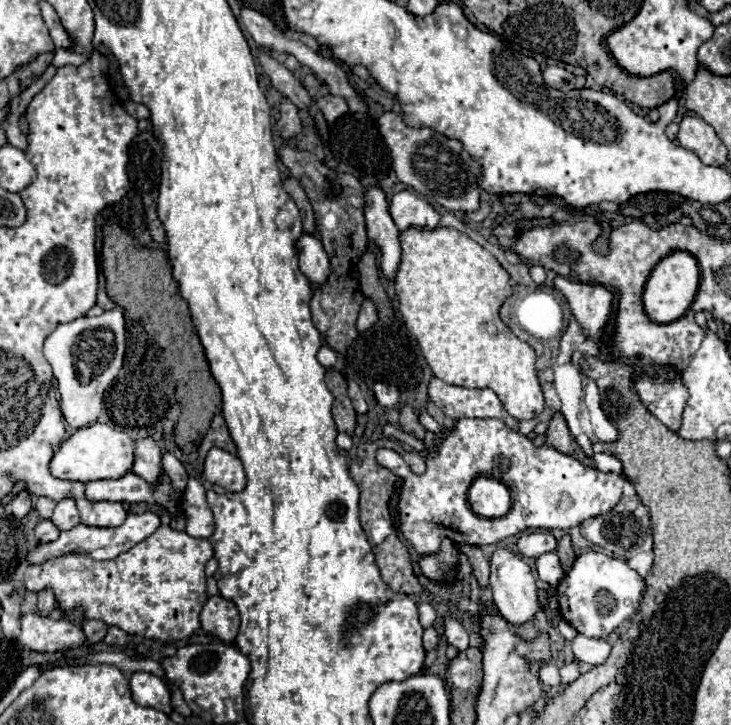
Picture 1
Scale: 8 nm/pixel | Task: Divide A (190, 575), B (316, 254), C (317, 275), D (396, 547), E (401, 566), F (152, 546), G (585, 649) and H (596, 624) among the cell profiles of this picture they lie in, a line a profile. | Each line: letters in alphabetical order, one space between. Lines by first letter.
A F
B C
D E
G
H

